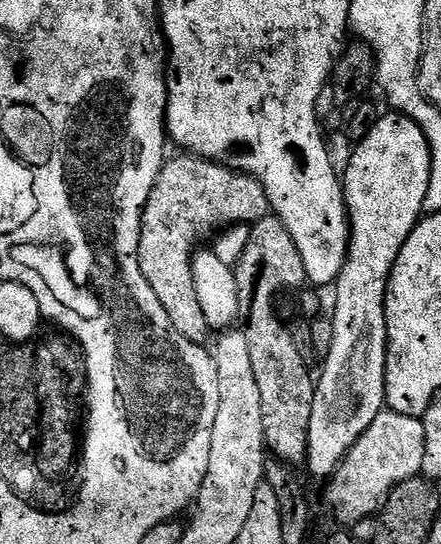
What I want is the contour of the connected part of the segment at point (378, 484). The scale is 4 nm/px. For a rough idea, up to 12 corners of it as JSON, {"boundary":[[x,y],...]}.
{"boundary":[[390,409],[327,480],[338,524],[421,475],[425,424]]}

